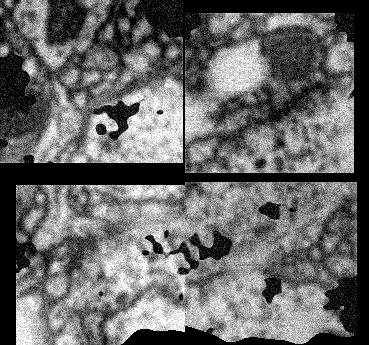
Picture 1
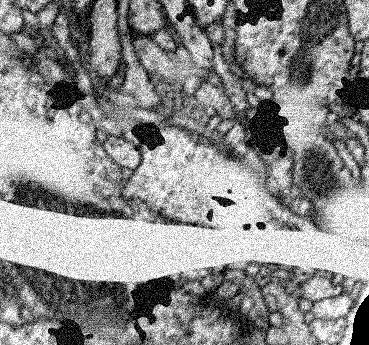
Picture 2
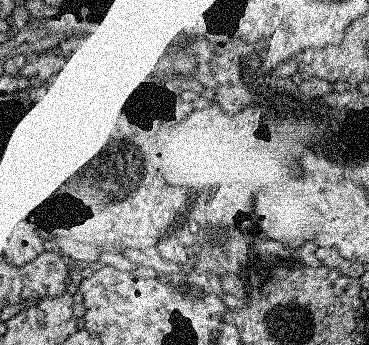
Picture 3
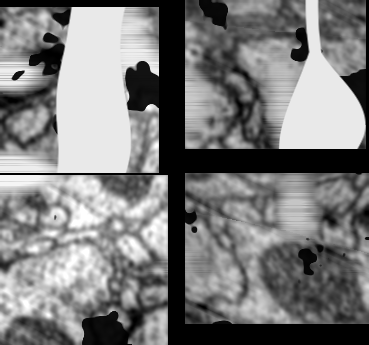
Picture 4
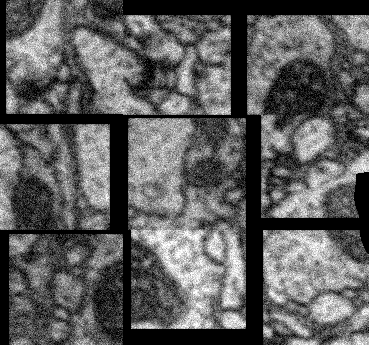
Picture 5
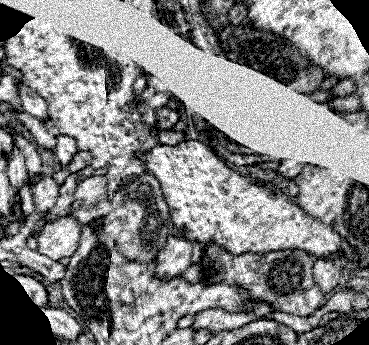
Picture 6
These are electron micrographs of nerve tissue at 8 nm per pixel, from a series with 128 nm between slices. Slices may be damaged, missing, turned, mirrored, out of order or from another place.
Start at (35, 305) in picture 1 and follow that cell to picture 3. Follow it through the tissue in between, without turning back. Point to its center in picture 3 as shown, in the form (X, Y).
(0, 4)

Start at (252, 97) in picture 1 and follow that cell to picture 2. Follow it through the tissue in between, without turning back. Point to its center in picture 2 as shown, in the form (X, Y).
(137, 88)

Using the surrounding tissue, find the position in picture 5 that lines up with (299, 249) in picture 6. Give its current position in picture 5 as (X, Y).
(96, 24)

